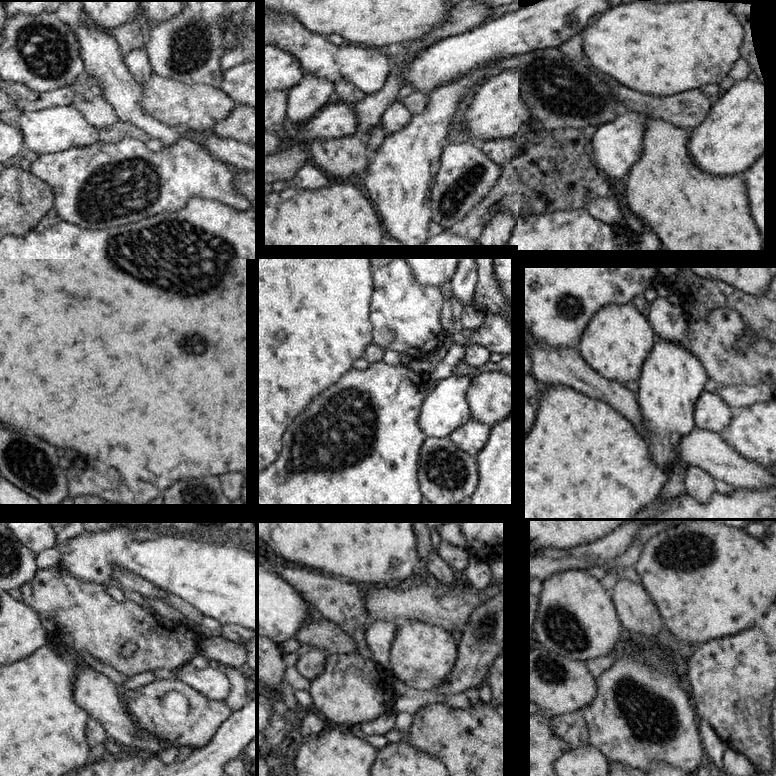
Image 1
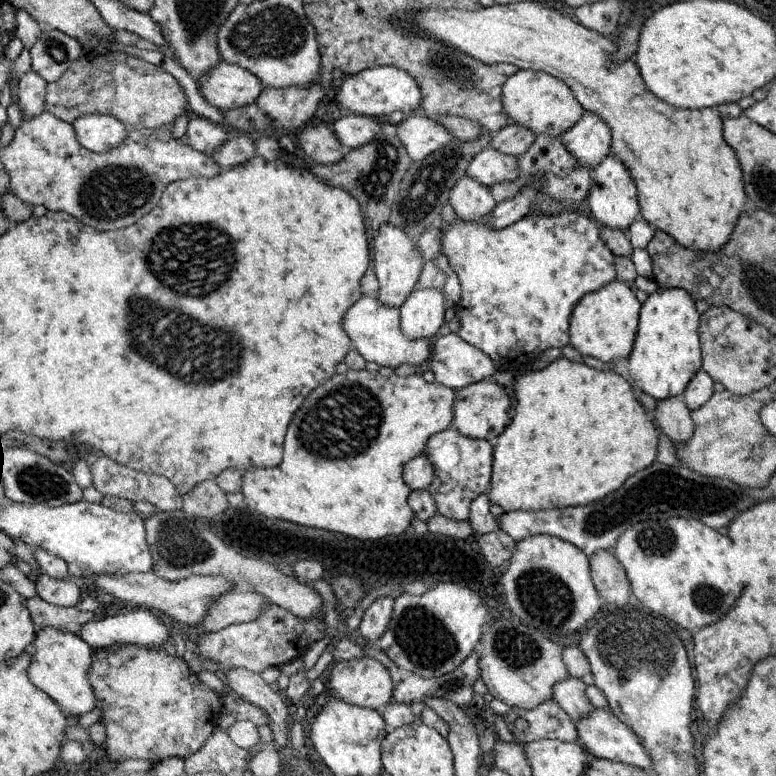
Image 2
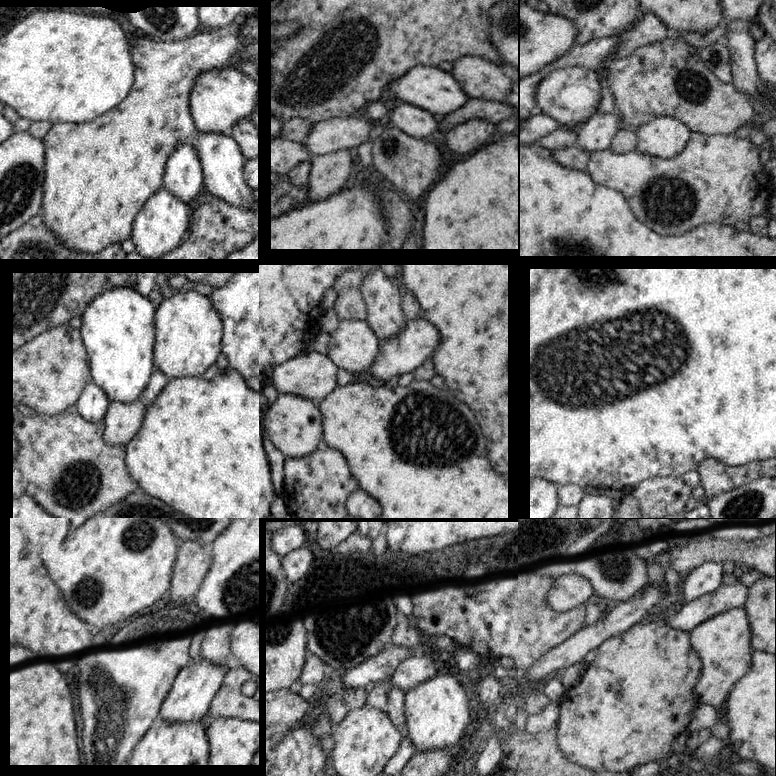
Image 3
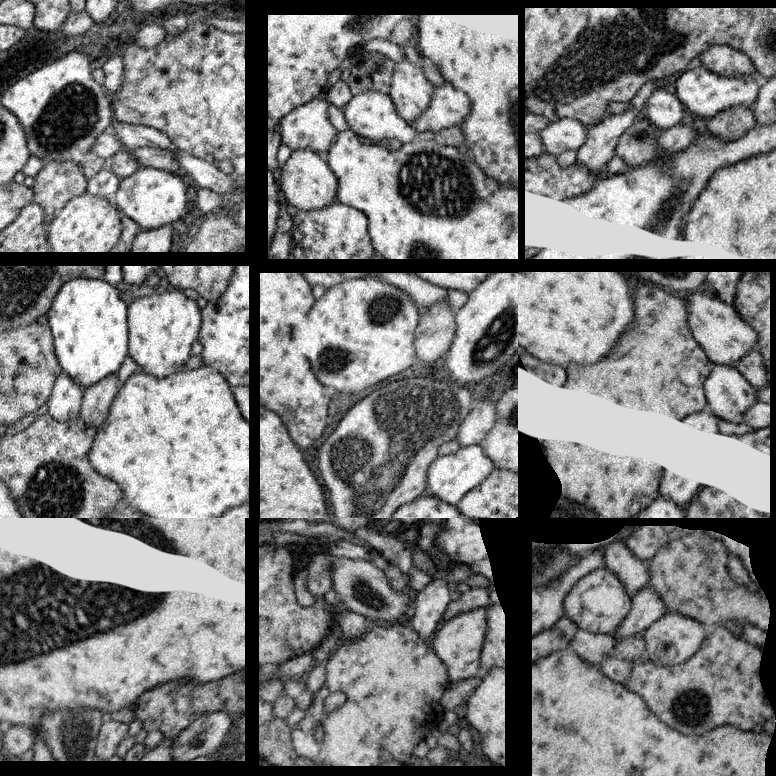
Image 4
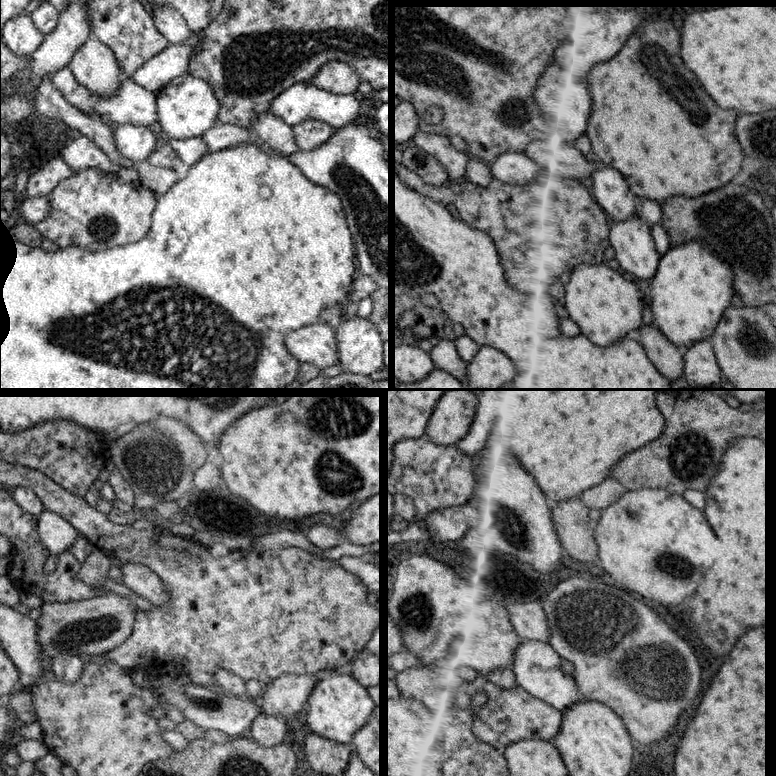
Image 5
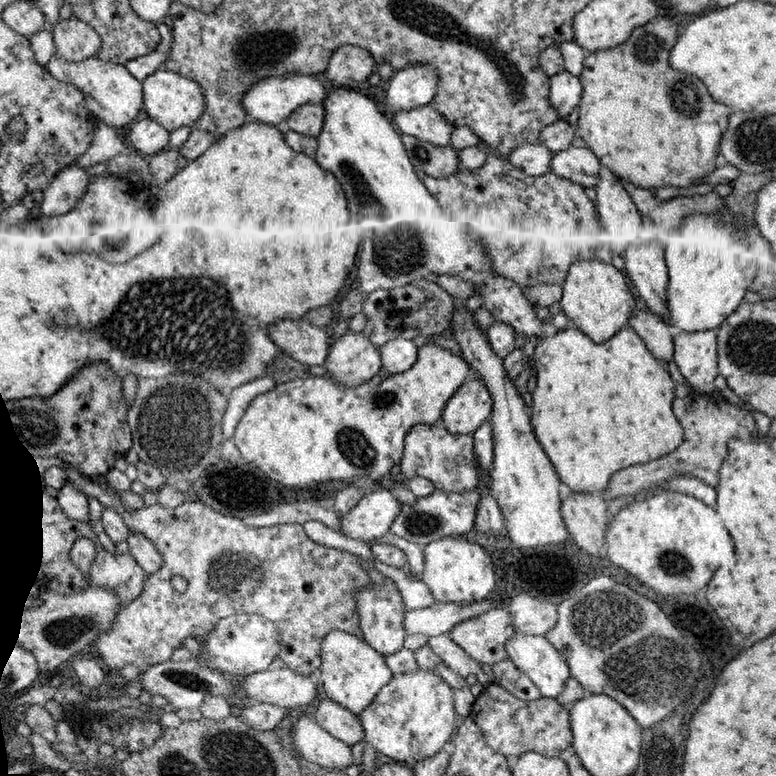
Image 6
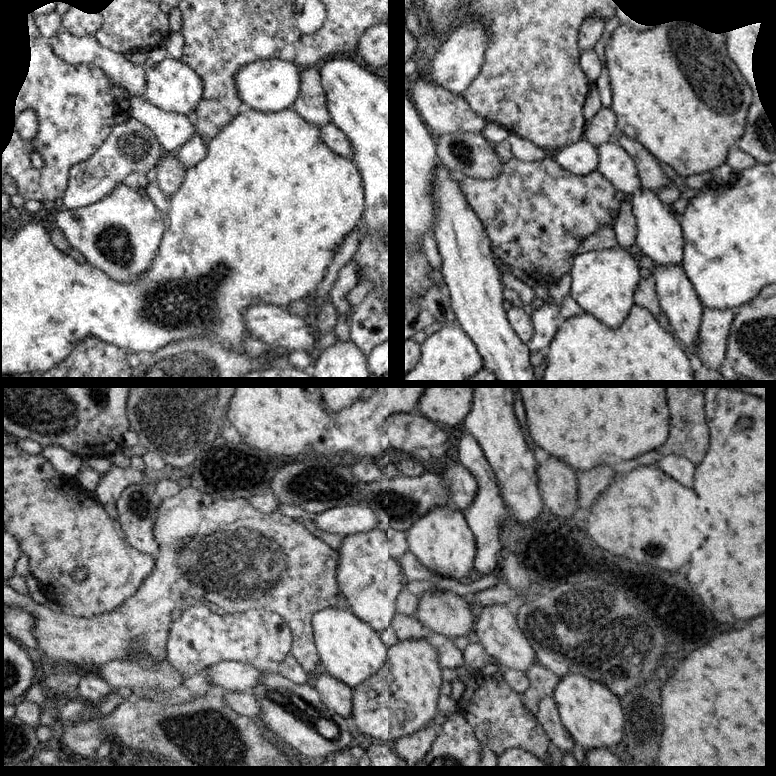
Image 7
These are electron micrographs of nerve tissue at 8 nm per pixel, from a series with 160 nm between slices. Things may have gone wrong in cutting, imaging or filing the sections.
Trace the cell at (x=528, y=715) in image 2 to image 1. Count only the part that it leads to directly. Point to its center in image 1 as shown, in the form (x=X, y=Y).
(x=573, y=728)

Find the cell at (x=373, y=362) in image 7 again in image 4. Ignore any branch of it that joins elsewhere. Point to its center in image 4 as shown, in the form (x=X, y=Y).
(x=372, y=116)

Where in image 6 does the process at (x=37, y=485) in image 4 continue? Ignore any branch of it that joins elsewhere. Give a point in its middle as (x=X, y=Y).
(x=710, y=421)

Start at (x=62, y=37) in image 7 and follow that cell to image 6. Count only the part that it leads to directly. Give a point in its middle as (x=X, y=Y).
(x=116, y=99)

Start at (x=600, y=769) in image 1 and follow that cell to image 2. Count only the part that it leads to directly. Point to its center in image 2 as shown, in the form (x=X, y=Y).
(x=560, y=766)

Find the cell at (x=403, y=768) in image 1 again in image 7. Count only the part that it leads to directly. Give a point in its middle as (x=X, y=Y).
(x=397, y=695)

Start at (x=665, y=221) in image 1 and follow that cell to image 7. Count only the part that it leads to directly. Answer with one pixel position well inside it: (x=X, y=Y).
(x=674, y=89)

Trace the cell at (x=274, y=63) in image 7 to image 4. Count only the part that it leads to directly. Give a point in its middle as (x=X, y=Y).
(x=700, y=93)

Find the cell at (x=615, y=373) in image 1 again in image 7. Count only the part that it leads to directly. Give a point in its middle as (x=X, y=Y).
(x=604, y=282)

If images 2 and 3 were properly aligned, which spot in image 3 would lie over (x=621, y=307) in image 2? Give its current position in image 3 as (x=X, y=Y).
(x=167, y=326)

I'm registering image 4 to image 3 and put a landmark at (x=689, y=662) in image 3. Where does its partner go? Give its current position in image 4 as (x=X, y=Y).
(x=420, y=666)

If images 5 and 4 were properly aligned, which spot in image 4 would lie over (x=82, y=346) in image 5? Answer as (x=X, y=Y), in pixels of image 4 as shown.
(x=153, y=601)

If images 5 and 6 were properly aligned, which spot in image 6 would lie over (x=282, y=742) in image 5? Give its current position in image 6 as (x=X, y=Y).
(x=300, y=725)

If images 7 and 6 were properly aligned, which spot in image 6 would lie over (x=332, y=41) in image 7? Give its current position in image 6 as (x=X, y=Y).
(x=324, y=52)

